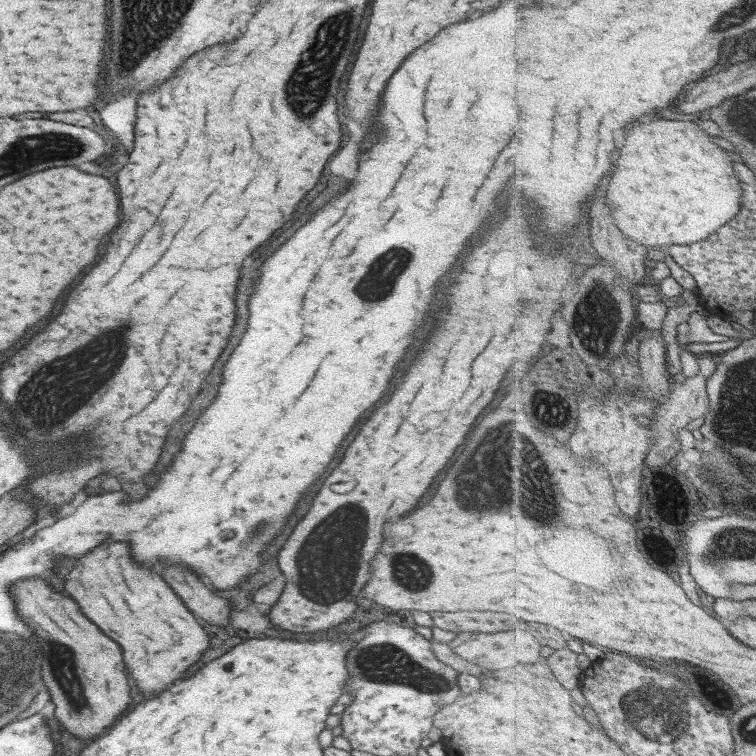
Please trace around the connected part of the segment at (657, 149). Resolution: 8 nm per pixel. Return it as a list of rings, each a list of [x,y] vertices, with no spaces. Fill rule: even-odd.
[[[653,118],[651,124],[641,124],[637,128],[633,128],[625,140],[625,146],[621,148],[621,154],[619,154],[619,162],[617,162],[617,170],[613,172],[611,176],[611,182],[609,182],[609,188],[607,188],[607,204],[611,204],[611,216],[615,220],[615,224],[629,236],[633,238],[635,242],[643,244],[643,246],[649,246],[653,249],[653,246],[673,246],[673,245],[688,245],[691,243],[699,242],[701,240],[709,239],[725,225],[730,222],[735,216],[739,215],[739,211],[742,210],[743,198],[741,193],[743,189],[739,178],[735,176],[733,171],[734,158],[727,152],[723,146],[717,146],[715,142],[711,142],[710,133],[707,133],[703,126],[695,124],[688,118],[683,120],[675,120],[675,118]]]

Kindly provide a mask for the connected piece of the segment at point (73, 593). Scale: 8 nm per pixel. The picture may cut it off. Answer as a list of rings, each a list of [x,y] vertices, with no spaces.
[[[103,542],[93,552],[75,560],[69,576],[63,580],[63,590],[107,638],[121,646],[129,676],[145,700],[183,680],[187,670],[209,648],[207,634],[171,588],[151,570],[131,562],[127,544]]]

